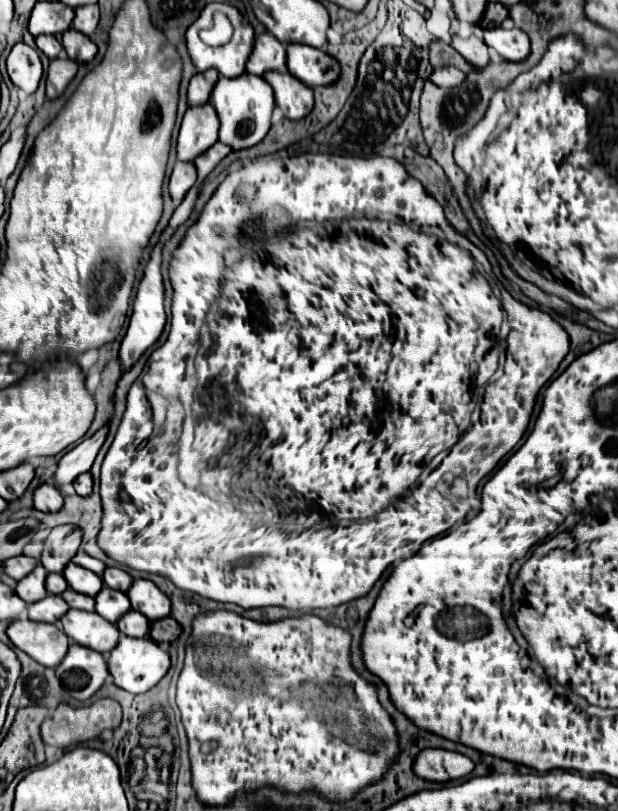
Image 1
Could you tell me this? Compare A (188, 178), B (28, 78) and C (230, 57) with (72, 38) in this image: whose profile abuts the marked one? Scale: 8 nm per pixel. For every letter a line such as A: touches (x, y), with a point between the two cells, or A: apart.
A: apart
B: apart
C: apart

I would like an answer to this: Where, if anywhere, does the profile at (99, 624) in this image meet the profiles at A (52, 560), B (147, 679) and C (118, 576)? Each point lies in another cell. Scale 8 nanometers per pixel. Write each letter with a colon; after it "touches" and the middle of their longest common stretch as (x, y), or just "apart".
A: apart
B: touches (114, 646)
C: apart

